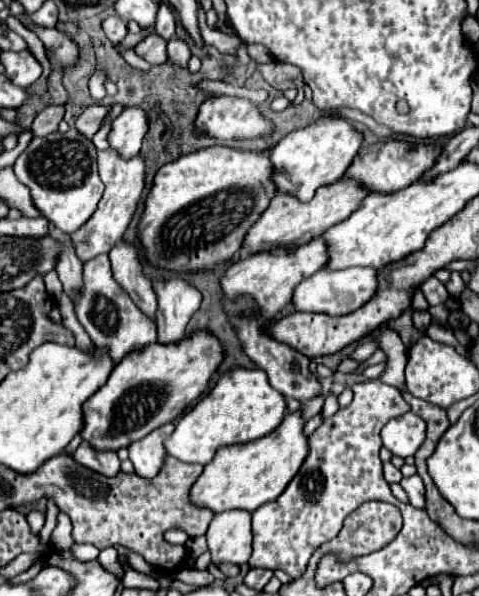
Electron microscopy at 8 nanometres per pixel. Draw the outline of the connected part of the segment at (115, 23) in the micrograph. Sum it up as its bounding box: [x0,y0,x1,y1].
[103,16,127,44]

